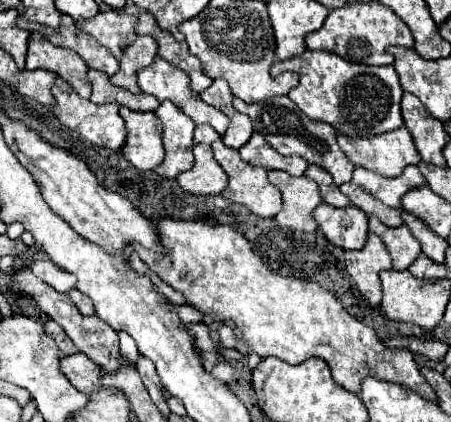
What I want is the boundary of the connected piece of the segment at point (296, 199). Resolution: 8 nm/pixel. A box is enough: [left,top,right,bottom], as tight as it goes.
[269,170,321,232]

